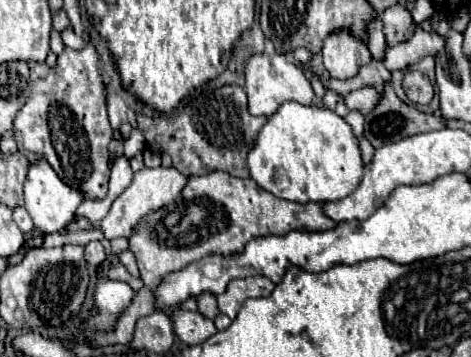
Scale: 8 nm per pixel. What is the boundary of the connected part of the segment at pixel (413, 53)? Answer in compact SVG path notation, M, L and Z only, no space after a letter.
M417 29L413 33L413 39L405 43L397 43L397 47L387 47L385 49L385 67L389 71L397 71L403 67L409 67L417 63L425 55L437 55L445 47L445 37L437 33L425 33L423 29Z

